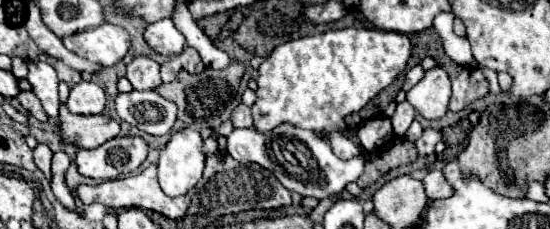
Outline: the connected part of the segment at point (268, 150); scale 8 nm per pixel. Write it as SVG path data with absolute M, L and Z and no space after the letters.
M288 123L278 125L268 133L252 129L234 129L232 135L226 139L226 145L228 153L236 161L258 163L260 167L272 171L288 191L296 191L303 197L314 197L318 201L332 195L340 195L346 189L346 185L356 181L364 171L362 159L350 159L348 163L344 163L332 153L332 149L322 137L312 135L312 131L292 127Z

